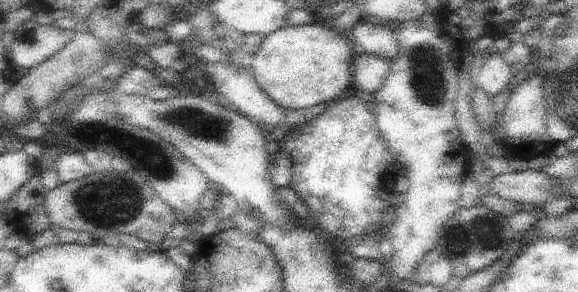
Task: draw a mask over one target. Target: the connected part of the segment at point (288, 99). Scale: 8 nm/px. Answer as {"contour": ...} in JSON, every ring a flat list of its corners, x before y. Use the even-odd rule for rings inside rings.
{"contour":[[328,22,289,25,265,37,250,69,260,89,285,112,342,99,353,90,357,49]]}

